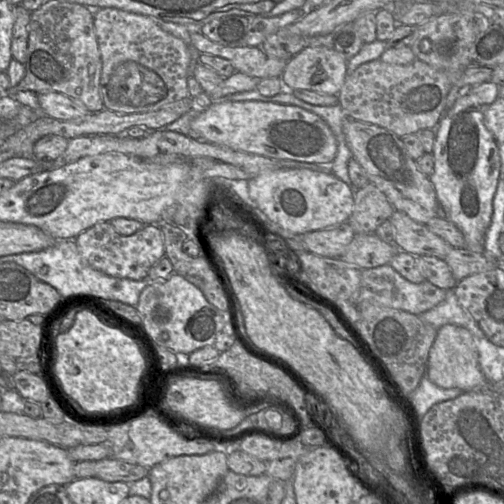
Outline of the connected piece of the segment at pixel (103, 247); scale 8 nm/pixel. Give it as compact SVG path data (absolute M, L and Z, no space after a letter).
M99 222L79 234L75 242L89 266L117 278L143 280L149 269L165 257L163 233L157 224L144 225L136 233L123 236L116 232L110 222Z

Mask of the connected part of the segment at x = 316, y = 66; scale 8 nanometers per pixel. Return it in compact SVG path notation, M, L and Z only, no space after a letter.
M307 46L292 57L281 75L282 91L305 89L337 95L347 76L347 60L334 48Z

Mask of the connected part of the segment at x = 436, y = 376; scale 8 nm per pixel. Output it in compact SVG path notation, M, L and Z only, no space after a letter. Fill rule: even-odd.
M446 324L437 330L427 361L427 376L444 389L459 388L464 392L486 389L488 383L479 366L479 356L472 334L459 325Z

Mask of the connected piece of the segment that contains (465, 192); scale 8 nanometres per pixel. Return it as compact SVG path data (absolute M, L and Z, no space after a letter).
M462 93L439 121L432 155L434 169L429 178L439 204L447 219L463 233L466 248L483 252L483 240L492 219L501 163L495 139L484 124L483 107L467 93Z

